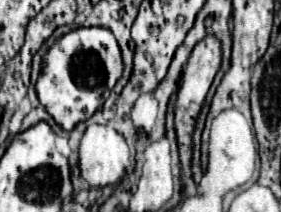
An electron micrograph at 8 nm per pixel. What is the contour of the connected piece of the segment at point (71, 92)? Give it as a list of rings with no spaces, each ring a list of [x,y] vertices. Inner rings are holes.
[[[78,27],[56,41],[44,55],[44,67],[36,81],[38,99],[54,121],[64,131],[70,131],[104,105],[116,81],[122,77],[122,67],[122,51],[112,31],[104,27]]]

